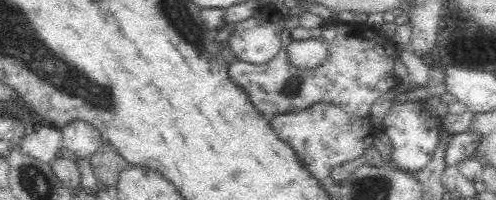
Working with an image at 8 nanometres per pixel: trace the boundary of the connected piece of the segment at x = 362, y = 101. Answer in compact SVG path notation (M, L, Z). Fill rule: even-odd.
M325 23L321 27L315 29L305 29L305 27L297 27L297 29L281 29L281 47L279 47L279 55L273 57L267 63L261 65L253 65L253 63L245 63L245 61L235 61L229 67L229 79L233 81L233 85L241 87L243 91L247 91L249 103L253 107L259 109L261 115L267 117L275 117L275 115L283 115L289 111L303 111L309 109L317 103L331 103L335 107L341 107L345 113L349 113L351 117L369 117L373 105L379 101L379 97L387 91L393 91L401 85L401 79L397 75L395 63L399 61L399 51L397 45L393 43L389 31L377 31L373 27L361 25L361 23ZM301 39L319 39L327 43L327 59L317 67L317 69L297 69L295 65L291 65L289 61L289 47L291 41L301 41Z

